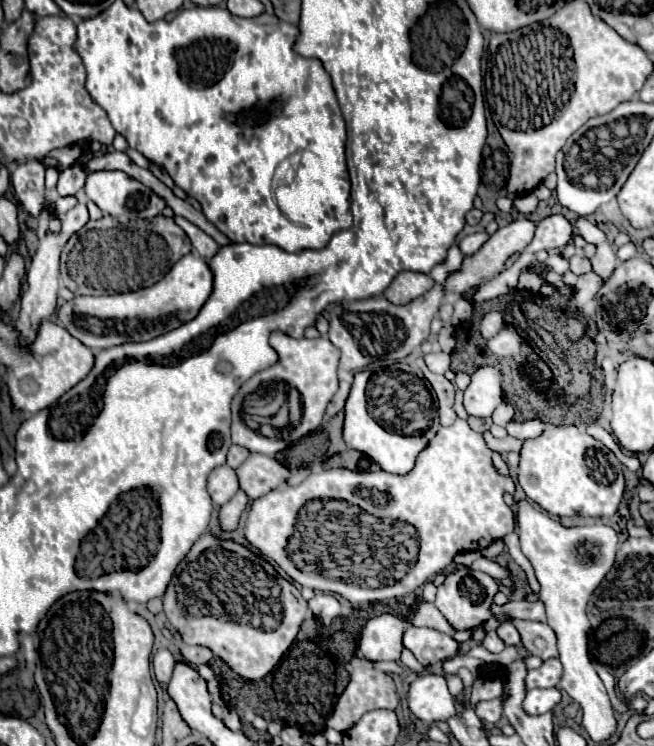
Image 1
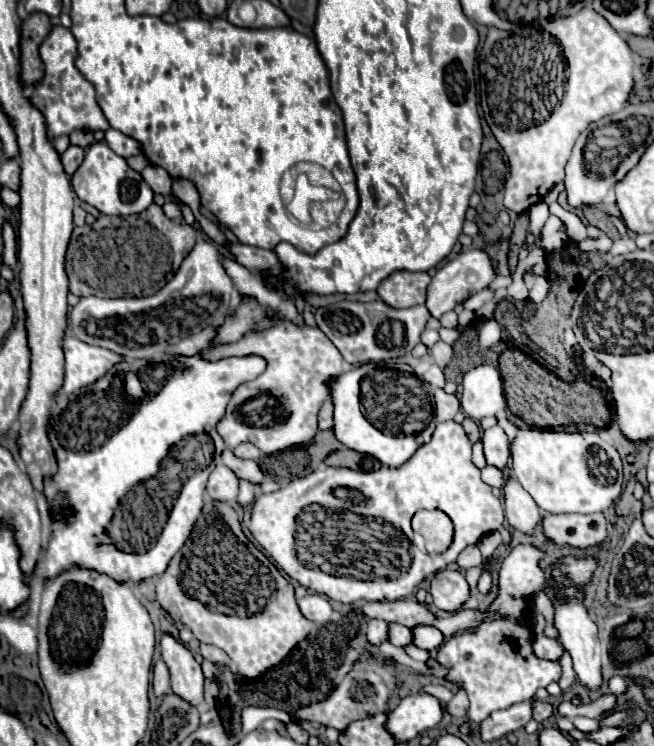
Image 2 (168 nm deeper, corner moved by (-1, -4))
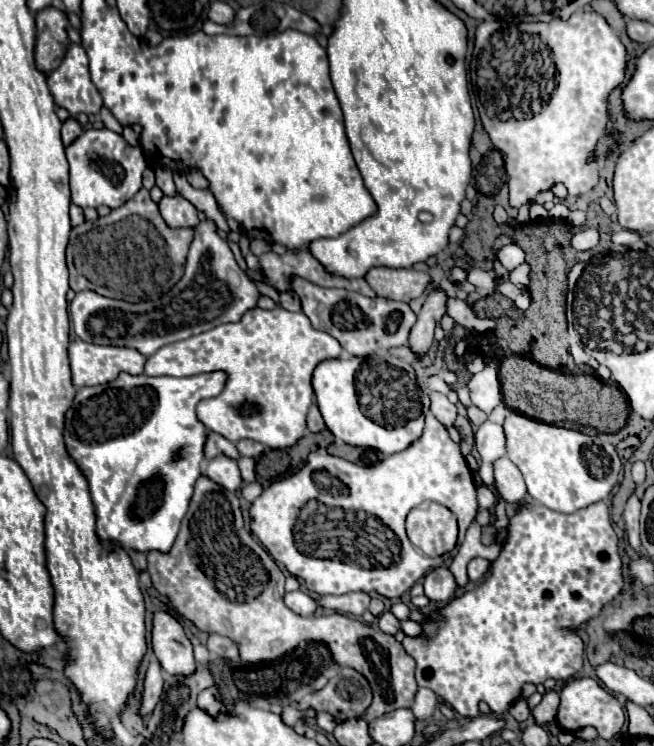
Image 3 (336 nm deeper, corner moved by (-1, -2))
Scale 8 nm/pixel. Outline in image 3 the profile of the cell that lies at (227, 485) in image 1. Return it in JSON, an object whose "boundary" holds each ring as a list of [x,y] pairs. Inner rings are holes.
{"boundary":[[[224,455],[208,461],[204,475],[228,491],[238,491],[242,487],[242,479],[240,479],[240,471],[238,471],[236,461],[228,459]]]}

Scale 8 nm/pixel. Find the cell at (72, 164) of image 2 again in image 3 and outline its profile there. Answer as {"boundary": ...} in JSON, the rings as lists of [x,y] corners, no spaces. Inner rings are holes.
{"boundary":[[[70,117],[70,119],[62,125],[62,141],[64,141],[64,145],[66,145],[66,147],[72,145],[72,141],[76,141],[76,137],[80,137],[80,133],[82,133],[82,127],[78,125],[76,119]]]}

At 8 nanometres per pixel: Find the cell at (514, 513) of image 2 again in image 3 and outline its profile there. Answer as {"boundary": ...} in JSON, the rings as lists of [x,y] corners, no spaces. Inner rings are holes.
{"boundary":[[[502,457],[494,463],[494,479],[500,497],[512,505],[518,505],[528,495],[520,469],[508,457]]]}

